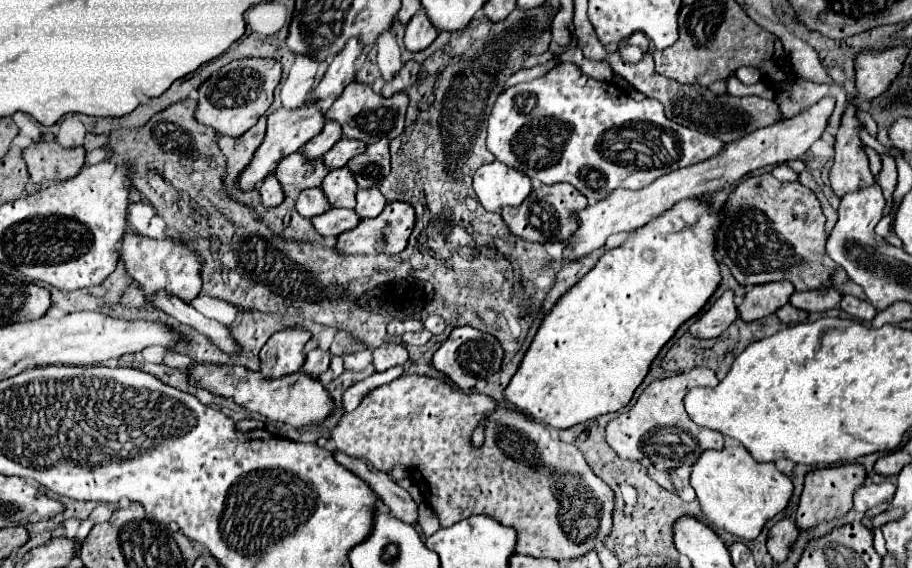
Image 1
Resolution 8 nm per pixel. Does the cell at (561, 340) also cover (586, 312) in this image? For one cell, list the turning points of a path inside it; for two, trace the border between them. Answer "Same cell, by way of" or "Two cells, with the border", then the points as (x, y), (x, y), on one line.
Same cell, by way of (574, 327)

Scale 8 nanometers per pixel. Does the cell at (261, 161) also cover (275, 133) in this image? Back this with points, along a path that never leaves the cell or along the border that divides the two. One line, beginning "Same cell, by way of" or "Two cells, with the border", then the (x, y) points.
Same cell, by way of (271, 153)

